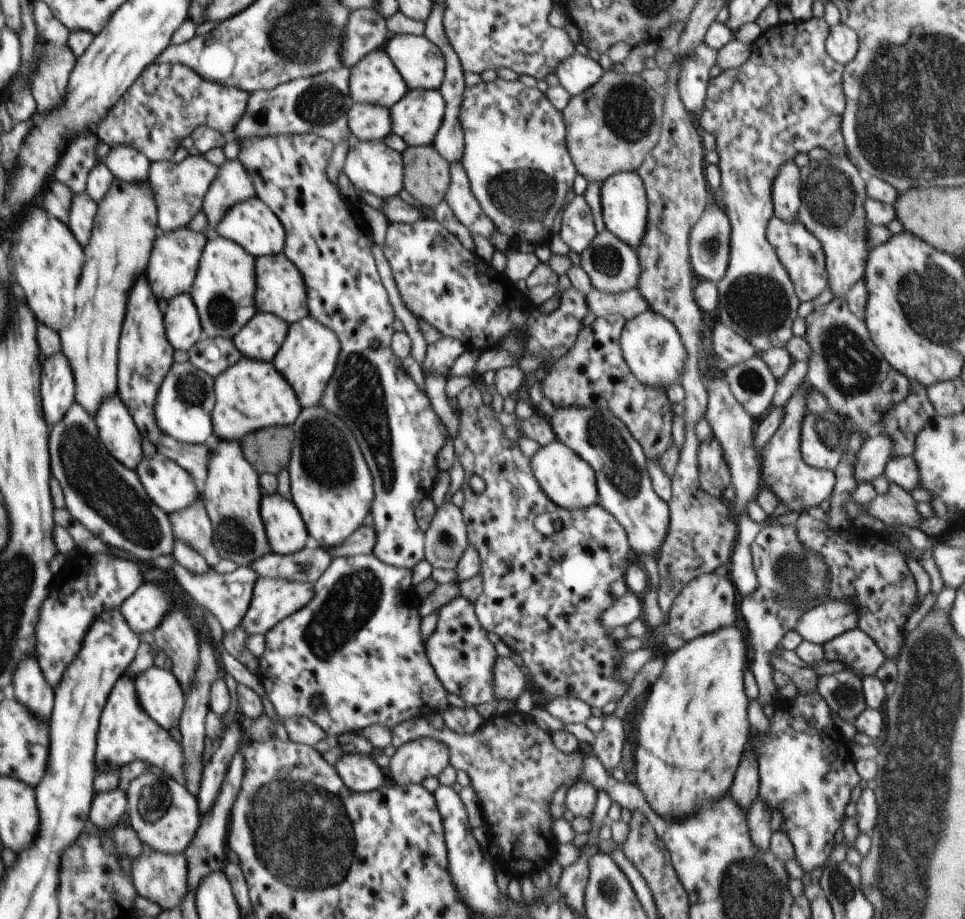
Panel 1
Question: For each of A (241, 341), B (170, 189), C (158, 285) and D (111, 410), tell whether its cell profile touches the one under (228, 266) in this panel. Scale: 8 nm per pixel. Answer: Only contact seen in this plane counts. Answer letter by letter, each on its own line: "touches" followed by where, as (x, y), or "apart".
A: touches (243, 325)
B: apart
C: touches (197, 265)
D: apart

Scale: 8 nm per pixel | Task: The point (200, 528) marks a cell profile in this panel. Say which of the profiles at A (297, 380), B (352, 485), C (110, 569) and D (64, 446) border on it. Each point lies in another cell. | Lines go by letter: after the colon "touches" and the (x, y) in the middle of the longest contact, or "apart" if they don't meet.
A: apart
B: apart
C: apart
D: touches (170, 527)

